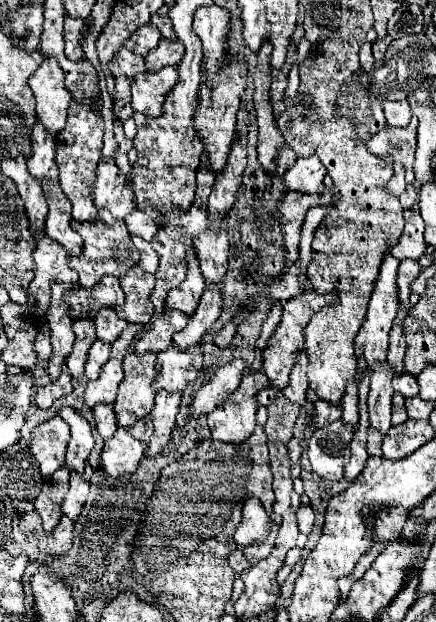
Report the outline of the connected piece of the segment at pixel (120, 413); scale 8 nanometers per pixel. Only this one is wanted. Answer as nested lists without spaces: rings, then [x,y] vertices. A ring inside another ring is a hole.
[[[128,354],[124,358],[124,380],[114,402],[118,428],[126,428],[136,420],[146,418],[152,410],[156,396],[152,390],[152,380],[156,376],[154,362],[154,354]]]

